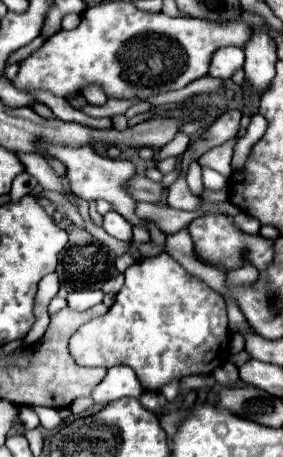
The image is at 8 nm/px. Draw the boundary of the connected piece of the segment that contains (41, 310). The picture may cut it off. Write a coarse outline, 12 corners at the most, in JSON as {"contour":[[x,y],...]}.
{"contour":[[46,274],[38,284],[36,322],[21,348],[34,344],[50,320],[48,304],[58,294],[58,276]]}

